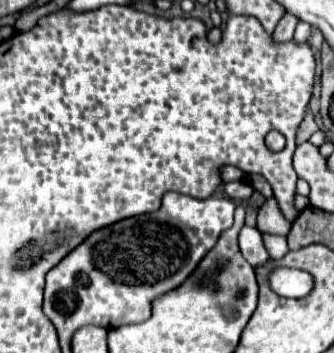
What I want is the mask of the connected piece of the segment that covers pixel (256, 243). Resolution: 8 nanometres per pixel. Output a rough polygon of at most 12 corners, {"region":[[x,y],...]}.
{"region":[[243,227],[239,247],[253,265],[269,261],[261,233],[255,227]]}

